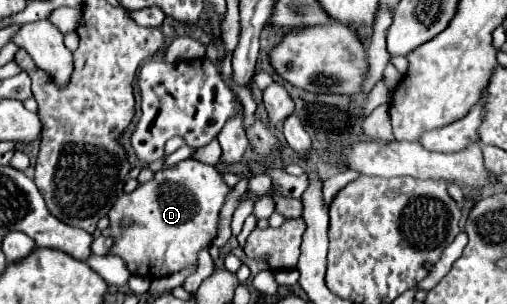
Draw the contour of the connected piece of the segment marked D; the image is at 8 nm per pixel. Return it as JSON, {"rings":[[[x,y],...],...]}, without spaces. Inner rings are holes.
{"rings":[[[197,159],[179,161],[173,167],[163,167],[155,171],[155,177],[139,185],[135,191],[123,193],[111,207],[111,213],[109,213],[111,223],[103,231],[103,235],[113,239],[111,253],[123,257],[133,275],[157,279],[163,275],[177,273],[183,267],[195,265],[199,249],[213,241],[217,233],[217,215],[227,193],[229,193],[229,187],[225,185],[221,173],[213,165],[201,163]]]}

